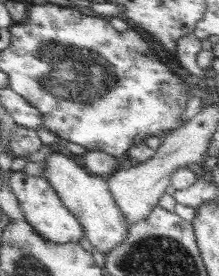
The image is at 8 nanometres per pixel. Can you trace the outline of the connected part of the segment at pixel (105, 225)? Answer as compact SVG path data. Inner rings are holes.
M60 151L52 153L45 161L47 169L43 176L54 185L64 204L81 220L86 231L86 237L93 246L105 255L118 250L119 246L131 235L131 222L125 212L118 206L108 179L100 178L92 172L82 161L68 158L68 154Z

